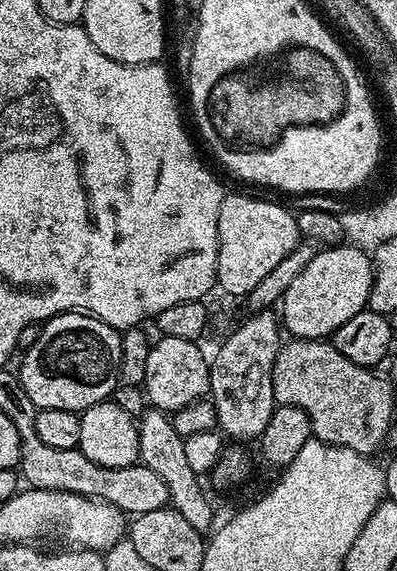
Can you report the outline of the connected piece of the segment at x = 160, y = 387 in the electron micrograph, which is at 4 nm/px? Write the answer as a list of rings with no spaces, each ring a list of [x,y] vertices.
[[[160,336],[158,340],[152,344],[149,359],[145,362],[145,379],[141,388],[146,394],[146,400],[154,408],[162,409],[170,415],[181,407],[189,407],[189,403],[204,400],[208,396],[211,367],[208,354],[203,354],[196,342],[165,336]]]

